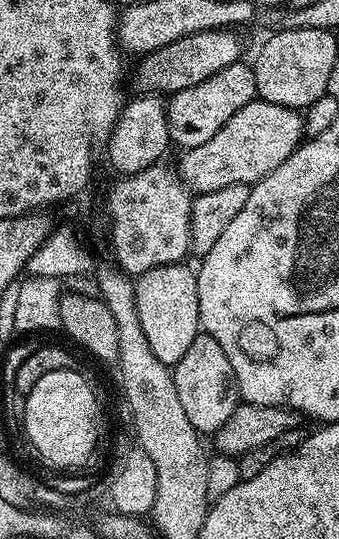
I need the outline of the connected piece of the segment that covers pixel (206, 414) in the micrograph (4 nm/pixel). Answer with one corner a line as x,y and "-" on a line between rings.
203,332
196,334
194,344
190,344
186,356
171,367
171,372
174,388
178,388
178,400
182,400
182,409
190,424
194,424
196,433
201,436
215,435
242,401
234,368
230,368
230,360
226,360
226,352
222,352
218,340

